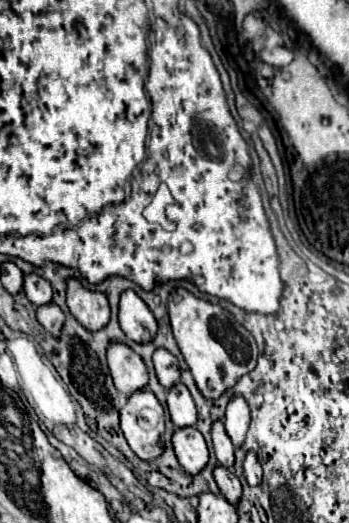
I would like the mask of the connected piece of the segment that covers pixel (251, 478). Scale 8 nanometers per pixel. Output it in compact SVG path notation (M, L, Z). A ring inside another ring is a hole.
M248 452L246 454L246 460L244 460L244 476L246 476L246 482L250 486L258 486L262 482L262 466L256 458L254 452Z

